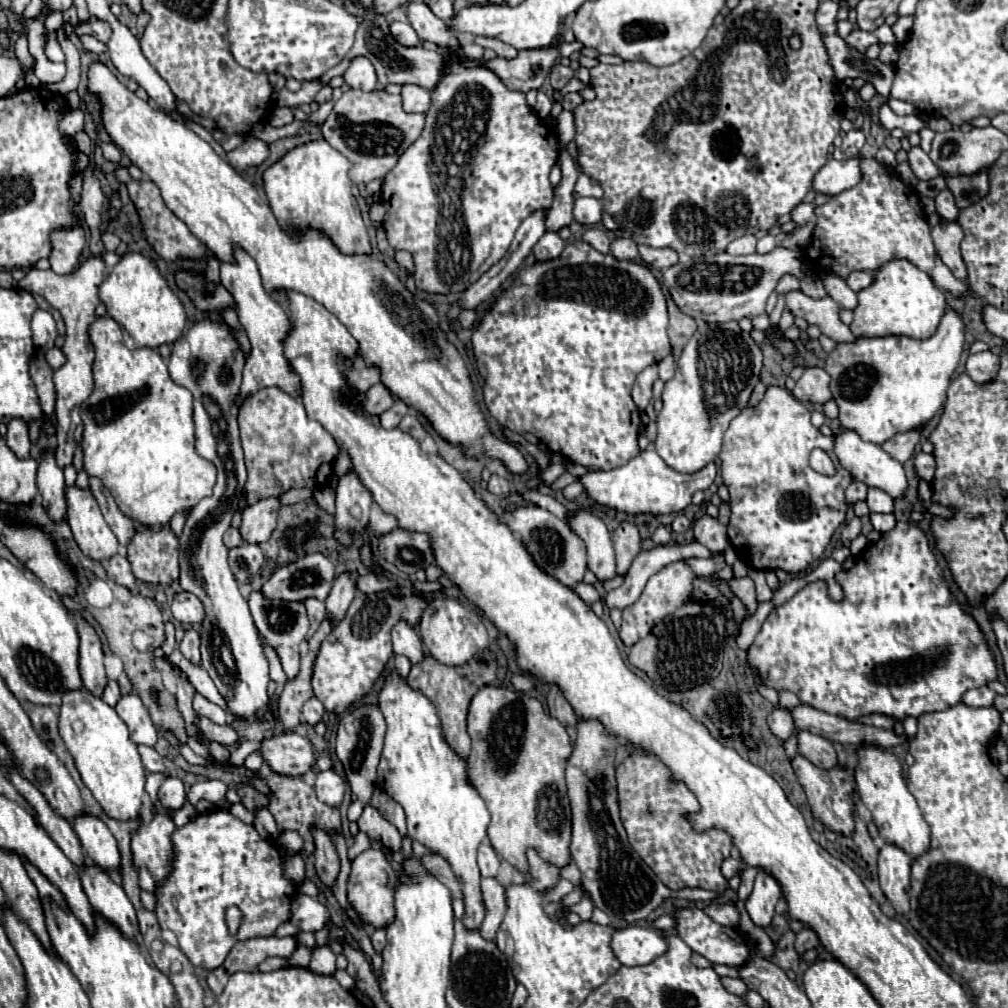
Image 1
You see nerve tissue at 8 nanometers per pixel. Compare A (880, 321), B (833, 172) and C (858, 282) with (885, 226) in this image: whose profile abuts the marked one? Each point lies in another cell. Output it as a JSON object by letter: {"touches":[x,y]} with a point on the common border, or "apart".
{"A":{"touches":[916,267]},"B":{"touches":[855,183]},"C":{"touches":[859,270]}}

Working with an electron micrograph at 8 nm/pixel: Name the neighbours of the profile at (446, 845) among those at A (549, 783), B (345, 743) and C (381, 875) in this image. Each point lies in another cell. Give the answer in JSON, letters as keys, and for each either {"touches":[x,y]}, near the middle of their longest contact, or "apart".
{"A":{"touches":[480,797]},"B":{"touches":[382,744]},"C":"apart"}

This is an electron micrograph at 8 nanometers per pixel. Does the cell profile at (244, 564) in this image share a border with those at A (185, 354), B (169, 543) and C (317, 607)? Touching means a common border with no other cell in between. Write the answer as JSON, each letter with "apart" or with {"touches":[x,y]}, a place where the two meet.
{"A":{"touches":[230,568]},"B":"apart","C":"apart"}

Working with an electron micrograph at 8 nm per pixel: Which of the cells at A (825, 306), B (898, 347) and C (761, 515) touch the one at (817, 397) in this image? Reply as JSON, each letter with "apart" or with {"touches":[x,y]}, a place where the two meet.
{"A":"apart","B":{"touches":[828,373]},"C":{"touches":[798,399]}}

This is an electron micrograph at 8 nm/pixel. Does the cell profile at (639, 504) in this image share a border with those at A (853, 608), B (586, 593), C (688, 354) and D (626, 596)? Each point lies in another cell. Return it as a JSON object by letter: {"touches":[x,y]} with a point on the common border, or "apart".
{"A":"apart","B":"apart","C":{"touches":[673,469]},"D":"apart"}

